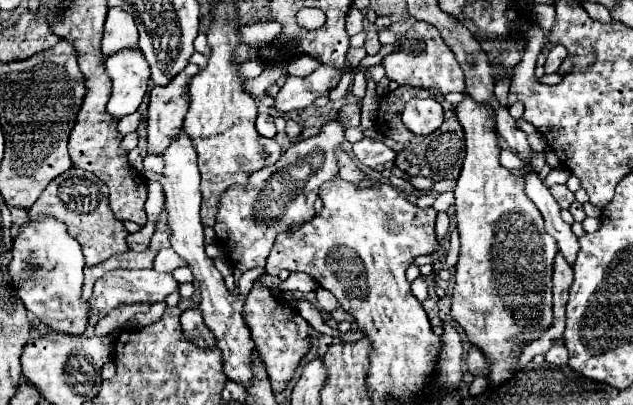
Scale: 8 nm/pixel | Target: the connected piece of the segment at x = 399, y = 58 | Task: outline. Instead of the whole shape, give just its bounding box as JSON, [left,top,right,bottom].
[383,42,465,92]

